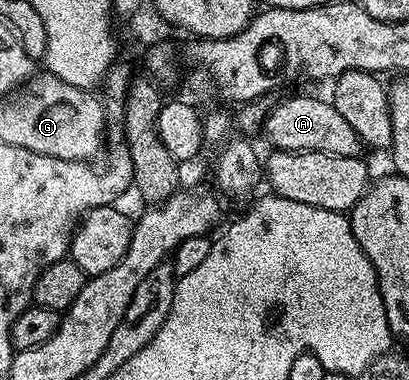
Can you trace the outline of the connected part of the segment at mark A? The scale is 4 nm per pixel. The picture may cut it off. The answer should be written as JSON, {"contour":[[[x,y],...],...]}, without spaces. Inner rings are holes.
{"contour":[[[289,97],[270,108],[263,126],[263,137],[273,144],[272,148],[286,153],[326,153],[336,157],[361,157],[363,146],[359,135],[347,124],[347,119],[335,111],[332,100],[320,101],[317,97]]]}

